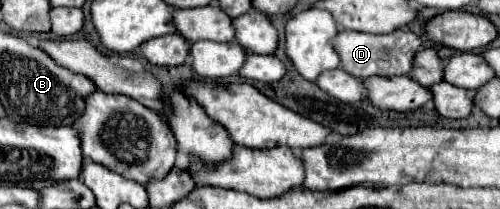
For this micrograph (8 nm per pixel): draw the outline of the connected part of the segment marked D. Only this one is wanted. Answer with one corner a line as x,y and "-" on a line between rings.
396,29
386,35
372,35
372,33
358,33
358,31
340,31
334,39
332,45
336,53
340,55
340,65
346,73
350,73
356,79
364,79
370,75
408,75
412,69
414,55
418,47
422,45
422,39
414,35
408,29

